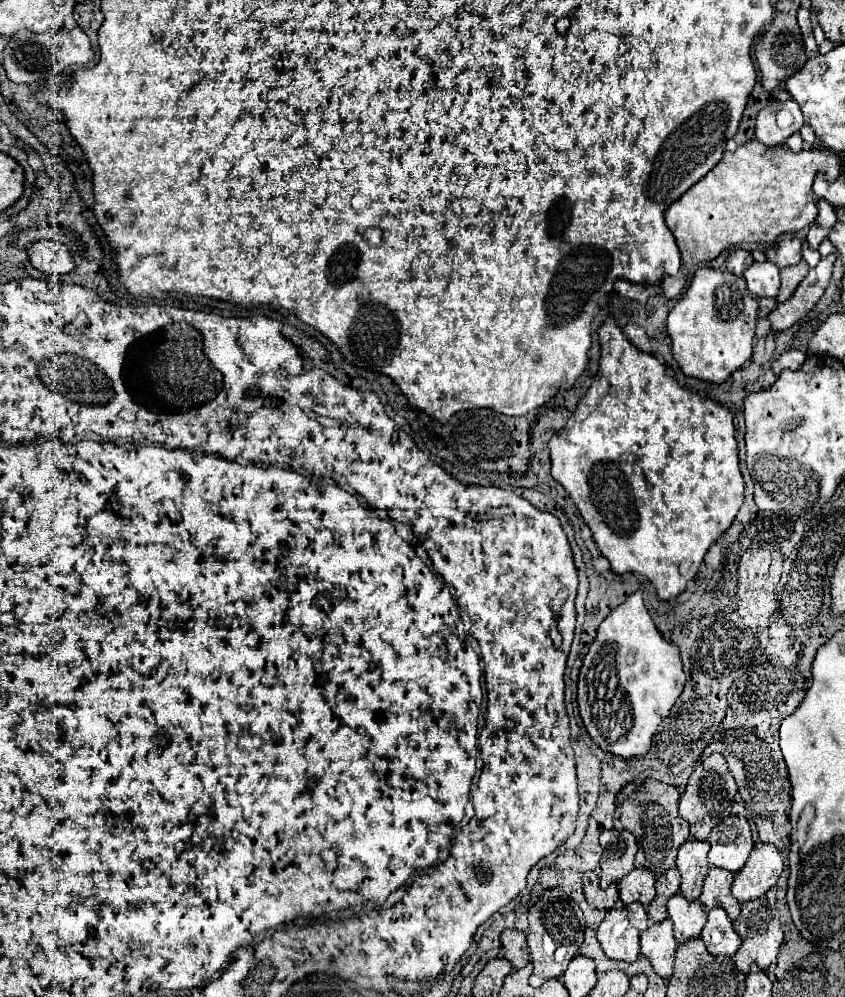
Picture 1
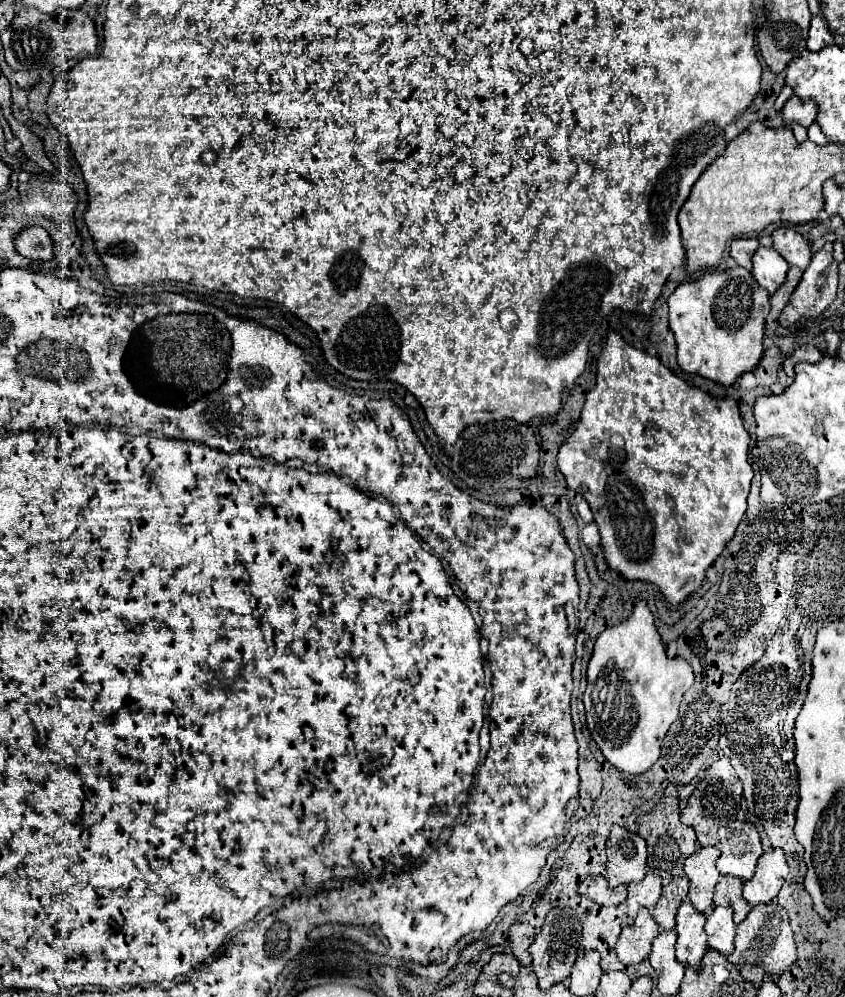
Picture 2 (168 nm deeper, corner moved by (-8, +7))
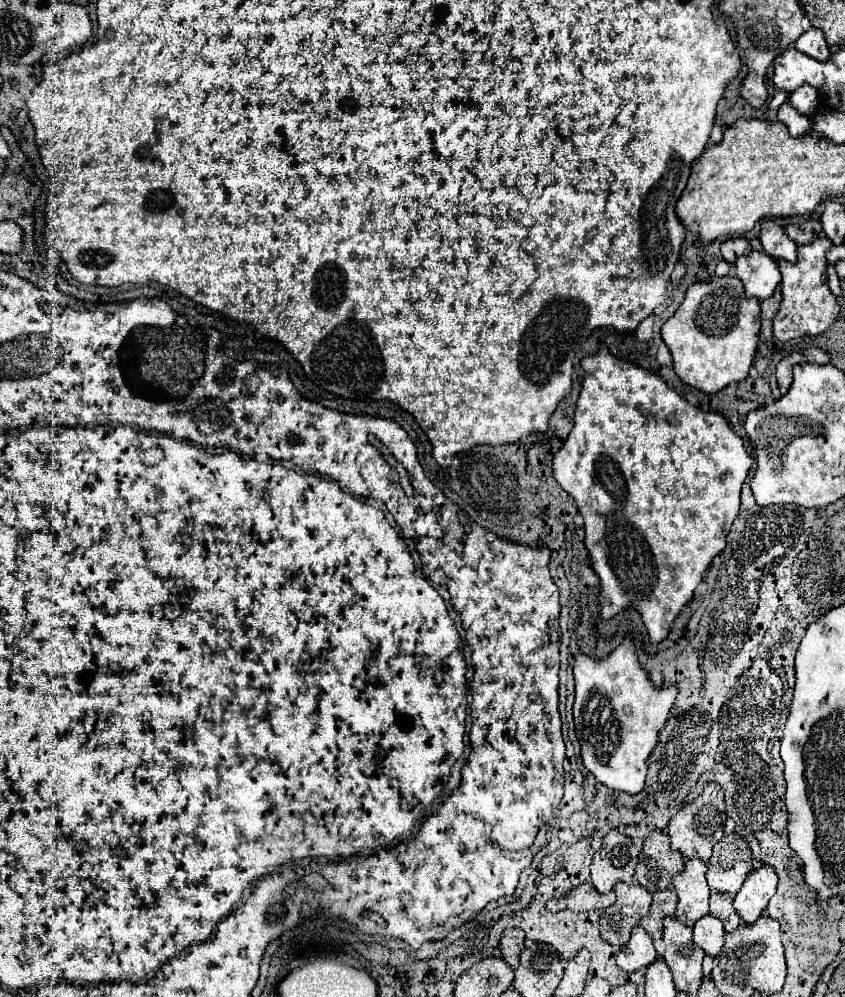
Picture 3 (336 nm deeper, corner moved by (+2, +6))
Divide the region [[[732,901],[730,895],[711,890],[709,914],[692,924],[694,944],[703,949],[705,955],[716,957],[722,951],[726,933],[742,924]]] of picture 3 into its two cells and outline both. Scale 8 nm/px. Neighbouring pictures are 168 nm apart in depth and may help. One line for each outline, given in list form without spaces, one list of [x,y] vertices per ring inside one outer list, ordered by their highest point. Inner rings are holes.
[[[711,890],[709,897],[709,915],[720,919],[727,933],[736,930],[742,924],[738,912],[735,911],[734,905],[732,905],[732,901],[734,899],[730,895],[722,895],[720,891]]]
[[[707,914],[698,919],[692,926],[695,946],[699,947],[699,949],[703,949],[705,955],[716,957],[716,955],[722,951],[727,933],[722,921]]]

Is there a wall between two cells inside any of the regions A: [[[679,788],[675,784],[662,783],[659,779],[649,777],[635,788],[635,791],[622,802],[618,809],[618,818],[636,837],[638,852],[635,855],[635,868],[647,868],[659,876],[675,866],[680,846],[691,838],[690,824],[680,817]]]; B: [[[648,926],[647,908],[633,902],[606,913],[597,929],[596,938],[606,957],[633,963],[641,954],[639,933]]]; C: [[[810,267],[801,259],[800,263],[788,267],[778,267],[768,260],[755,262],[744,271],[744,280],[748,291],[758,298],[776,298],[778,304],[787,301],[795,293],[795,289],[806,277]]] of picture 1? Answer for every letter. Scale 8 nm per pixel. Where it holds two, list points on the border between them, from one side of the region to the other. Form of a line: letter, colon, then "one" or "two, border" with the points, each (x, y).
A: one
B: one
C: two, border (781, 268), (779, 288), (777, 295), (774, 297)

